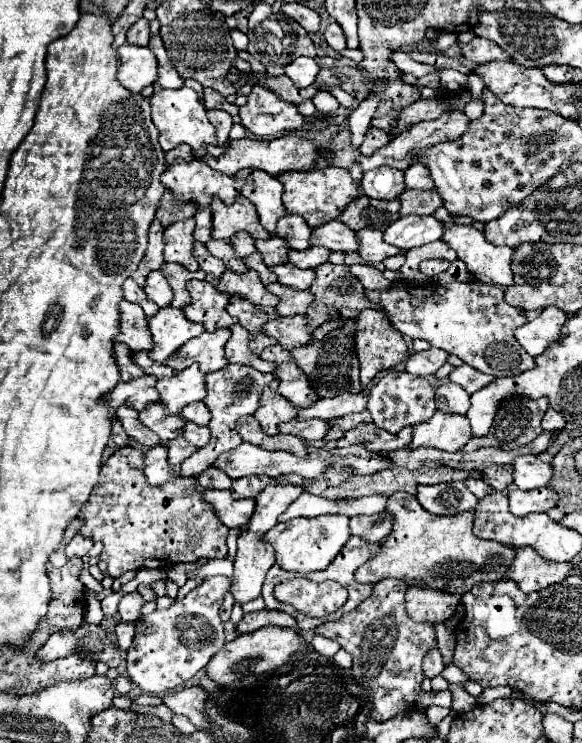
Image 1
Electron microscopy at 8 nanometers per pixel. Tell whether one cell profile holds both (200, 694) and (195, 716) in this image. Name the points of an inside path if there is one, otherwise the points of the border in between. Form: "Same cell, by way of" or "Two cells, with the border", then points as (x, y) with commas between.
Same cell, by way of (189, 709)

